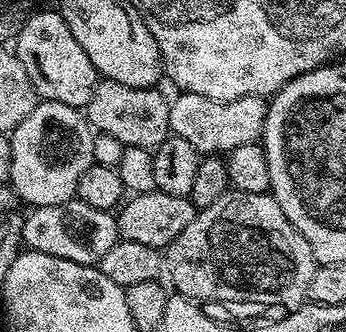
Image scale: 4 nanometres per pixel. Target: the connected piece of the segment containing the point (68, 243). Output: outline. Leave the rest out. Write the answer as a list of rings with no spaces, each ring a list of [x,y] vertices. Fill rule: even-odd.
[[[76,197],[63,205],[34,207],[24,216],[21,238],[31,251],[47,253],[51,257],[63,257],[88,267],[100,264],[103,253],[119,242],[117,216],[113,211],[91,209],[82,199]]]

